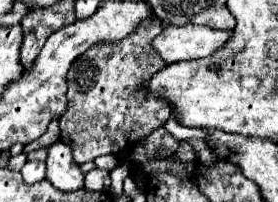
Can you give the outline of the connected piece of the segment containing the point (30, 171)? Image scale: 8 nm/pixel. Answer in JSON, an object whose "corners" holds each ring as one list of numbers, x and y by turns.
{"corners":[[27,161,21,169,21,175,23,175,23,181,25,183,37,183,41,179,45,179,45,163,41,161]]}

